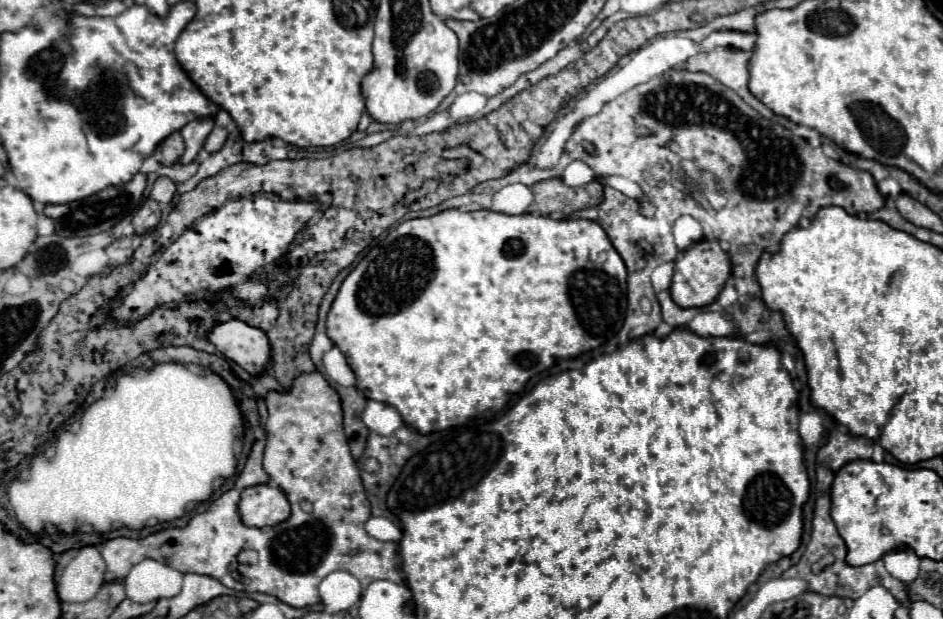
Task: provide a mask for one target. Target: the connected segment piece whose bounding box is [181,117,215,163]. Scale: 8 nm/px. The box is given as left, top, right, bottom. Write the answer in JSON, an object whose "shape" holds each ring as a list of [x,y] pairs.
{"shape":[[[203,117],[203,119],[195,119],[191,123],[187,123],[183,129],[181,129],[181,135],[183,135],[183,141],[185,141],[185,153],[181,157],[181,163],[191,163],[199,149],[203,147],[207,135],[211,133],[213,129],[213,119],[211,117]]]}

